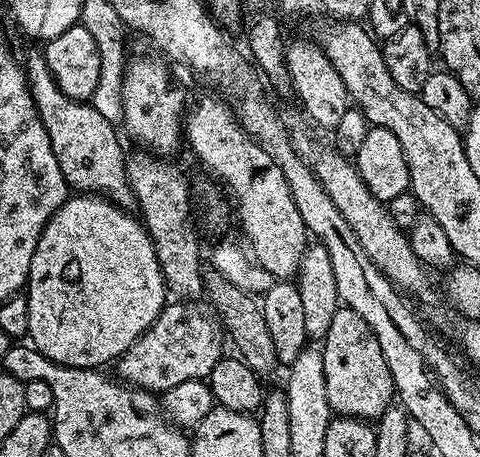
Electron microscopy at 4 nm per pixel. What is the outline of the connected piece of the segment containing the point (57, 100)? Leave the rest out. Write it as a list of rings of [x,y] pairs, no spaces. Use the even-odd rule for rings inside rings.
[[[43,53],[30,55],[23,59],[22,65],[28,77],[30,96],[34,96],[38,116],[42,116],[42,125],[50,136],[50,148],[54,148],[58,168],[62,168],[69,191],[107,198],[116,206],[131,211],[137,203],[126,176],[126,149],[120,143],[117,127],[96,111],[91,101],[78,102],[66,96],[62,88],[58,88]]]

